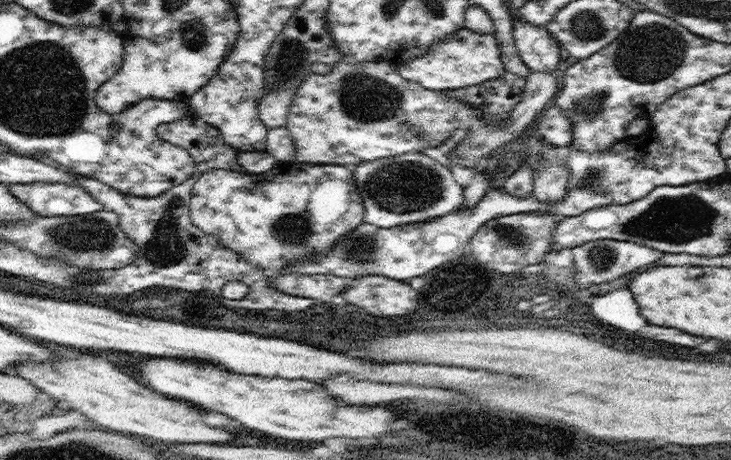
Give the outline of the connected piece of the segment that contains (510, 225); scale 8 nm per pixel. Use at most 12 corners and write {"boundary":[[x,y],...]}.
{"boundary":[[550,212],[492,218],[471,237],[474,258],[500,274],[553,248]]}

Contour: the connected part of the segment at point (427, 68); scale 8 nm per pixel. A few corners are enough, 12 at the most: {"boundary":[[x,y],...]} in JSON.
{"boundary":[[460,28],[397,66],[424,88],[500,79],[494,34]]}

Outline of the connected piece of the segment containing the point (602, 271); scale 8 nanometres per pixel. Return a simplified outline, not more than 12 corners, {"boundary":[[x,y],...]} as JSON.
{"boundary":[[635,242],[573,249],[582,288],[649,268],[665,253]]}

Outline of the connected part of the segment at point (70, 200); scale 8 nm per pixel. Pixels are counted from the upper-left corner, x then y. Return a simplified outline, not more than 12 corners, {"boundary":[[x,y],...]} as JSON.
{"boundary":[[27,182],[10,192],[40,217],[103,209],[80,185]]}

